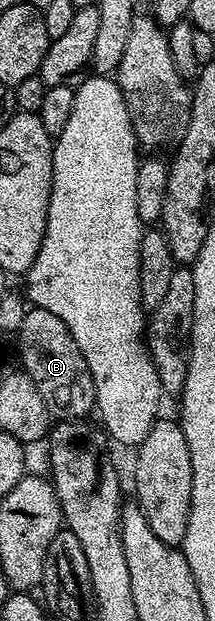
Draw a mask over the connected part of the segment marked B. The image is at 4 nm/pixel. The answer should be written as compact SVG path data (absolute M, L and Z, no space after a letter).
M32 306L25 313L17 340L22 370L33 377L33 385L37 385L47 412L59 421L86 420L90 416L87 414L96 410L95 386L89 365L85 365L85 357L81 357L81 349L77 349L77 341L73 341L73 333L69 333L65 321L49 313L49 309Z

